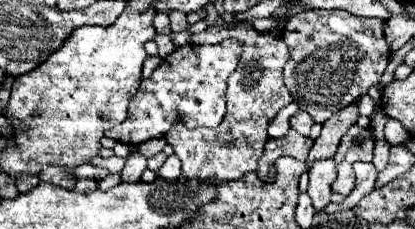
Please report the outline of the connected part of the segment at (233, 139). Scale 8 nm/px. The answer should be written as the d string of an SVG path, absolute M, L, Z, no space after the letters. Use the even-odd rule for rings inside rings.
M246 21L238 23L234 29L226 27L208 27L202 33L192 33L190 43L194 45L216 45L226 39L242 39L244 53L238 61L236 73L228 79L226 89L226 115L224 121L216 129L189 130L181 121L176 121L168 133L166 141L172 145L176 157L182 161L182 171L186 177L202 175L202 177L224 177L224 181L234 181L244 177L246 173L254 173L258 169L258 159L264 153L264 145L268 141L268 123L276 117L276 113L292 103L292 97L282 81L282 67L290 57L286 43L280 37L262 35Z

